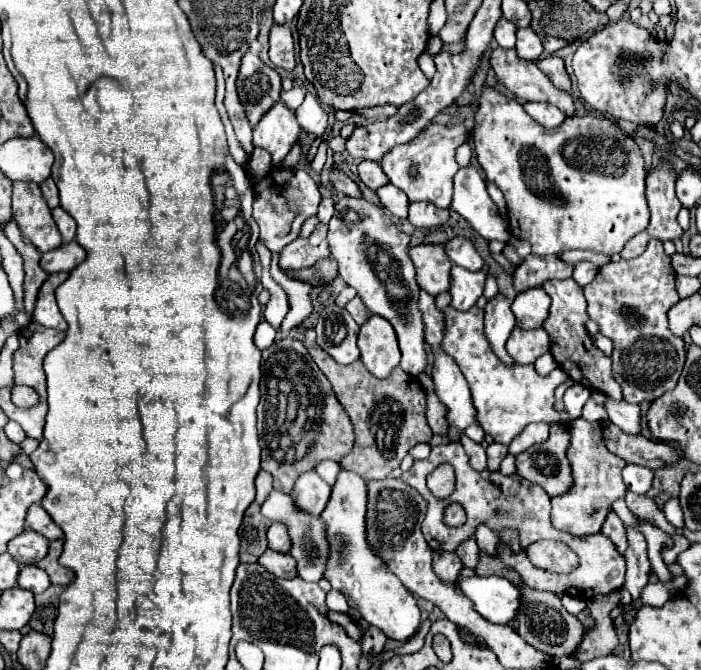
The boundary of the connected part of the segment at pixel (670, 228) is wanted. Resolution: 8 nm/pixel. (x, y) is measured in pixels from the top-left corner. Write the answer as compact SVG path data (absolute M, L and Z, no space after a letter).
M660 161L654 169L648 171L648 175L646 175L646 199L648 199L648 209L650 209L650 223L648 223L648 227L642 233L634 235L626 243L626 247L622 251L622 257L626 257L626 259L638 257L646 249L650 239L660 239L660 241L670 239L670 241L674 241L674 239L678 239L682 235L682 227L676 221L676 215L678 215L682 205L676 199L674 183L676 183L676 169L674 169L674 165L670 161Z

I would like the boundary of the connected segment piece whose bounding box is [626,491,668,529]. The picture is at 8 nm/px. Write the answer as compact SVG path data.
M626 493L626 505L628 509L638 517L638 519L644 519L644 521L650 521L654 523L656 527L660 529L668 529L668 521L662 513L662 509L654 503L654 499L646 497L646 495L636 495L636 493Z

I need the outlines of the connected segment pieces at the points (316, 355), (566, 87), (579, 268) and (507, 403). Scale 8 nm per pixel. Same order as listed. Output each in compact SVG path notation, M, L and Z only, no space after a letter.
M314 329L304 331L304 347L320 367L320 371L328 377L334 387L338 401L348 413L356 441L354 451L348 453L340 463L346 471L354 471L362 479L386 479L392 469L400 467L400 461L406 457L408 449L418 443L428 443L432 431L426 423L426 393L420 387L418 379L396 367L388 379L376 379L370 375L362 361L354 361L348 367L338 365L324 349L316 345Z
M550 55L550 57L544 57L538 61L538 67L550 77L550 81L562 89L562 91L570 91L570 77L564 69L564 61L556 55Z
M580 261L580 263L574 265L574 275L572 275L572 279L574 279L580 287L584 287L586 283L590 283L590 281L596 277L596 271L598 271L598 267L596 267L594 263L590 263L590 261Z
M450 293L438 295L436 307L440 309L440 313L444 313L444 337L442 337L440 349L446 355L450 355L460 367L460 371L464 373L472 391L474 407L478 411L478 423L488 435L492 435L496 443L510 445L510 441L518 433L522 433L522 429L528 423L538 423L538 421L566 423L568 421L568 415L564 411L556 413L552 409L554 389L556 385L564 383L568 377L560 367L556 367L550 375L542 377L538 375L534 365L518 365L518 363L506 365L498 361L494 351L490 349L490 343L486 341L486 335L482 329L484 311L480 307L474 305L474 309L458 311L450 305Z

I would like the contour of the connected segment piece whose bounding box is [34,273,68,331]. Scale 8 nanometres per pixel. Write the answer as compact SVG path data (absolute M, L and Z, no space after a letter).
M54 273L48 275L48 279L44 281L44 285L40 287L38 293L38 301L36 301L36 309L34 309L34 321L42 323L44 327L54 327L60 331L66 331L66 321L62 317L62 313L58 311L56 299L54 299L54 289L64 283L68 279L68 273Z

